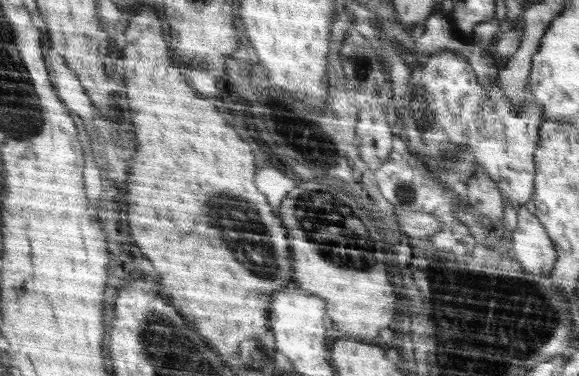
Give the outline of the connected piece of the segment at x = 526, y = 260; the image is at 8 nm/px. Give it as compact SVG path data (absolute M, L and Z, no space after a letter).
M526 206L517 210L517 227L512 232L511 255L533 275L549 276L555 269L557 253L546 228Z

